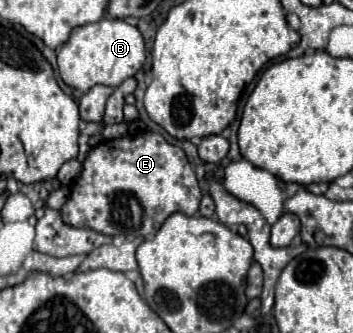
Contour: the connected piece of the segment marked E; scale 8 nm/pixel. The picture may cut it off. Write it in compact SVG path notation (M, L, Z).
M147 130L137 136L123 136L117 140L105 140L97 144L89 152L83 164L83 172L71 188L67 204L61 208L61 216L71 226L87 226L109 236L151 236L173 212L195 216L199 212L199 202L199 182L185 152L179 146L169 144L161 134Z

